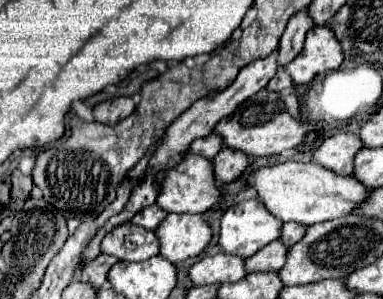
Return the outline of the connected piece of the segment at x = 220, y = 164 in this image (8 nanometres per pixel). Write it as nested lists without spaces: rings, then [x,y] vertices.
[[[224,146],[220,150],[220,154],[216,154],[216,158],[212,162],[214,162],[216,180],[220,184],[230,184],[230,182],[238,180],[246,172],[246,168],[250,166],[252,160],[244,152]]]

